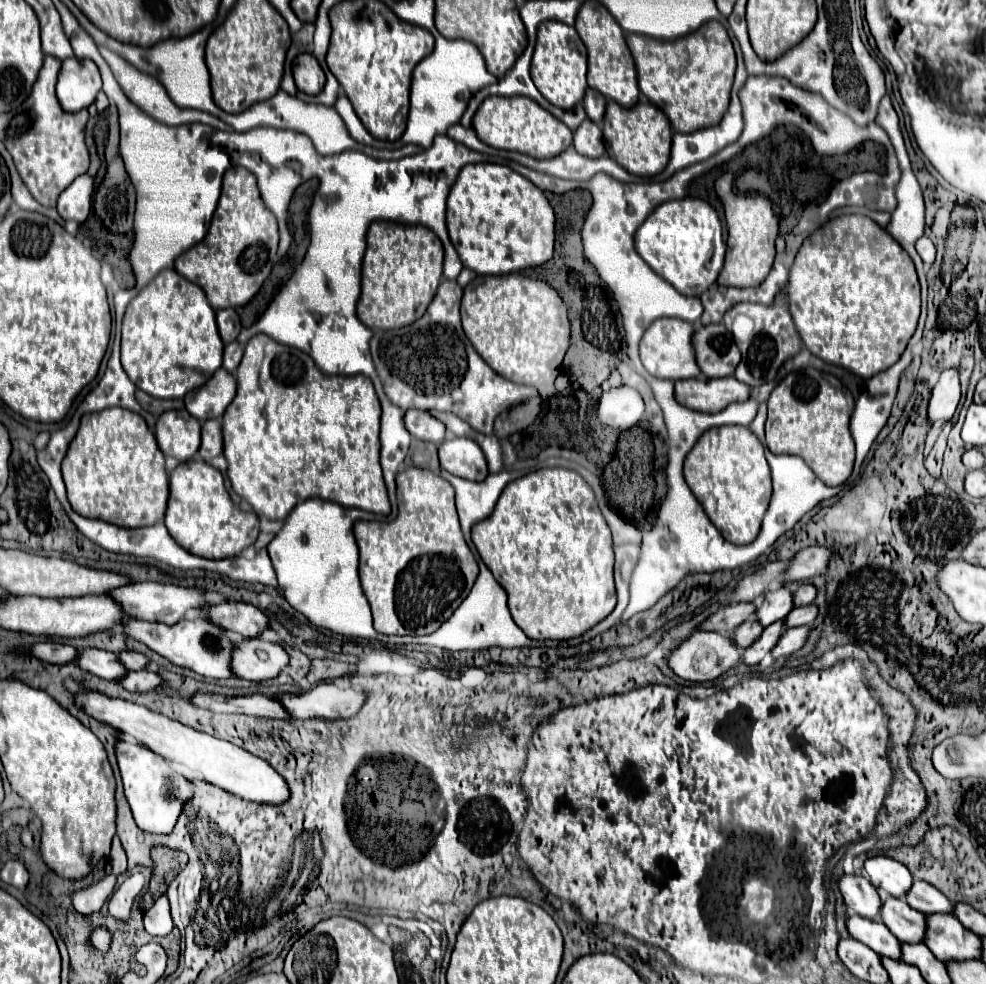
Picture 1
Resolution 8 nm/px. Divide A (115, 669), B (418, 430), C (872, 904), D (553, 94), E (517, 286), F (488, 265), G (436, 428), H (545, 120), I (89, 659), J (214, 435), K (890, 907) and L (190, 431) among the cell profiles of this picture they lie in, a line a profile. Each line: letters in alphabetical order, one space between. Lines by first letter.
A I
B G
C
D
E
F
H
J
K
L

